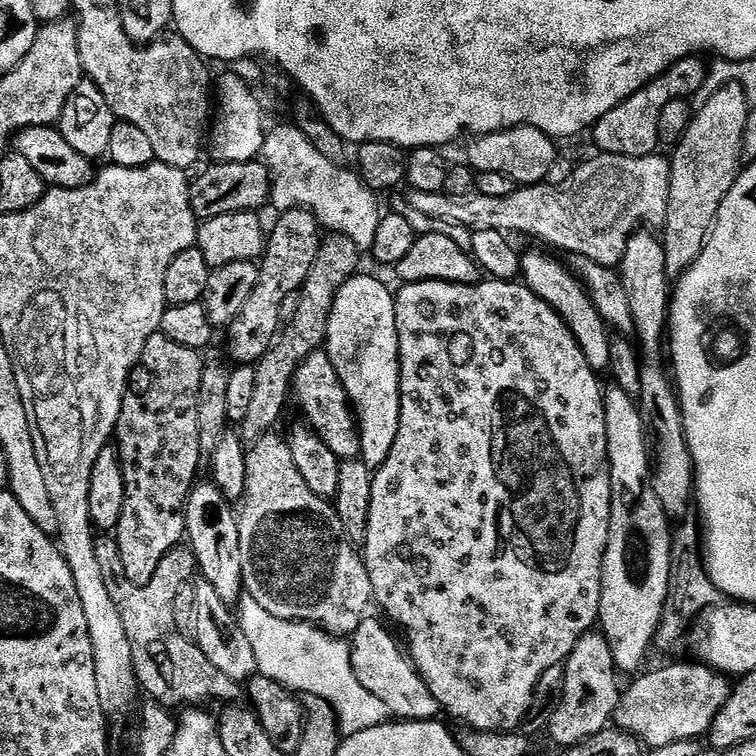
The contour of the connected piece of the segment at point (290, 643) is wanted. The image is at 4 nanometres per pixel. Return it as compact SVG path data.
M247 594L240 598L238 619L246 638L250 638L259 675L274 678L274 682L282 682L282 686L297 694L309 692L318 694L318 698L326 698L326 702L334 706L341 733L353 736L362 730L389 723L390 715L385 703L370 694L356 679L347 639L333 636L315 624L274 618L274 614L262 610L262 606Z

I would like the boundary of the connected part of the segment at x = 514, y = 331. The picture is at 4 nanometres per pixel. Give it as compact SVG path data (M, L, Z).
M481 279L472 285L451 284L450 281L422 281L413 284L405 283L395 293L396 297L396 329L400 343L400 421L398 422L398 438L394 438L394 450L390 450L390 458L382 467L375 469L372 478L372 497L370 498L370 522L366 530L366 538L362 545L364 565L370 574L373 601L401 628L408 632L406 642L407 657L413 667L426 682L430 692L439 702L445 713L449 712L454 719L460 720L461 725L486 730L487 732L514 732L525 723L532 700L536 697L536 689L540 687L540 679L546 670L563 665L574 646L586 632L593 631L594 625L600 618L600 595L602 594L602 566L608 545L608 531L610 530L610 474L608 473L608 447L606 446L606 414L604 413L605 389L600 388L597 369L586 362L586 354L582 354L576 336L568 329L567 322L538 294L534 294L523 283L511 280Z

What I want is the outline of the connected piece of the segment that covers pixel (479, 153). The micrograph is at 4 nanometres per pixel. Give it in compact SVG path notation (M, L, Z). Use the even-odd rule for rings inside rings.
M523 124L517 128L507 128L501 132L491 132L485 136L472 136L467 141L468 157L466 163L473 172L489 172L510 174L518 186L543 184L549 179L552 167L556 164L557 141L547 136L542 130Z

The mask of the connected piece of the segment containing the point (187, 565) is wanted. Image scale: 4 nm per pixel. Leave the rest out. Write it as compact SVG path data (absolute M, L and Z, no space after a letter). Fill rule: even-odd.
M181 546L170 550L170 554L158 562L158 571L154 573L154 578L150 578L150 582L118 596L122 626L126 626L126 638L130 638L136 683L152 695L149 697L155 703L169 710L208 706L211 700L236 702L242 696L241 685L226 678L218 666L210 663L210 658L202 654L195 639L185 629L185 633L180 629L183 628L181 621L176 619L178 594L197 572L196 556L191 547Z

